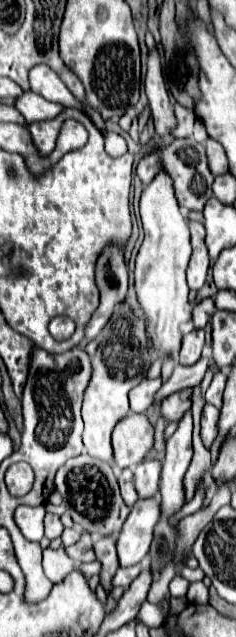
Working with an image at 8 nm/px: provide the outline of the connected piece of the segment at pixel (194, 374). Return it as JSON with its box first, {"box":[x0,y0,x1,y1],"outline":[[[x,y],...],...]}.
{"box":[155,356,217,400],"outline":[[[201,356],[201,360],[197,364],[193,364],[193,366],[181,366],[181,364],[177,364],[173,374],[171,374],[171,378],[155,394],[155,400],[163,400],[165,396],[169,396],[169,394],[173,394],[177,390],[183,390],[183,388],[199,386],[203,376],[205,376],[205,372],[209,368],[213,368],[213,370],[217,368],[215,360],[209,358],[209,356]]]}

